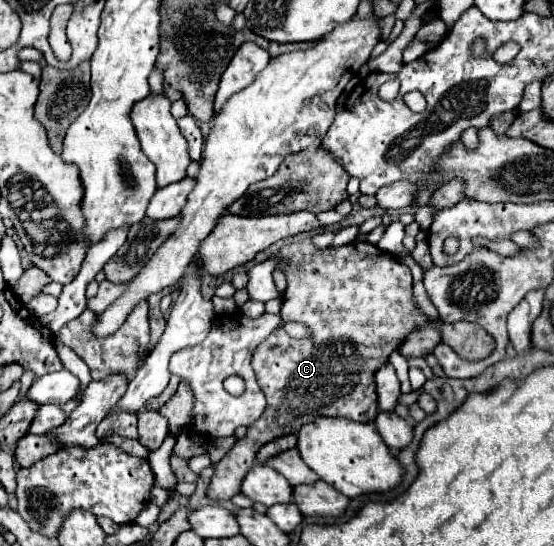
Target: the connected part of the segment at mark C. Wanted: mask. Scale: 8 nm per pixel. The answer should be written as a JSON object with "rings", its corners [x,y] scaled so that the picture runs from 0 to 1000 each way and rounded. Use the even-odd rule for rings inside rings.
{"rings":[[[545,438],[542,445],[513,452],[502,467],[516,467],[523,474],[523,485],[509,493],[520,526],[513,533],[505,581],[513,592],[552,592],[556,603],[567,606],[567,614],[560,621],[534,625],[509,599],[502,599],[502,606],[495,606],[487,617],[480,617],[480,625],[462,636],[455,650],[455,672],[477,723],[484,727],[484,742],[473,764],[448,782],[448,797],[440,804],[430,804],[415,830],[386,852],[386,874],[375,892],[375,910],[397,921],[433,903],[437,877],[458,852],[462,830],[473,815],[509,797],[538,793],[545,778],[567,771],[570,764],[625,764],[635,771],[671,771],[682,760],[675,679],[682,679],[682,672],[700,661],[704,643],[715,643],[747,603],[773,592],[773,581],[751,562],[740,493],[708,467],[686,460],[679,449],[668,449],[661,441],[639,441],[621,452],[570,456],[560,438]]]}

